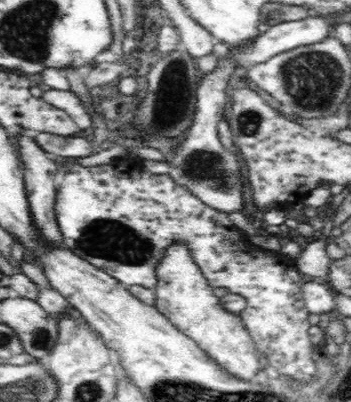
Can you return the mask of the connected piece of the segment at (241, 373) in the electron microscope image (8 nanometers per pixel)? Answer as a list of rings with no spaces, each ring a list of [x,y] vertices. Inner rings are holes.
[[[179,243],[169,247],[167,256],[165,260],[161,260],[156,273],[158,279],[154,288],[156,309],[183,335],[197,343],[201,352],[209,359],[213,359],[213,363],[217,363],[217,367],[221,367],[221,371],[225,371],[225,374],[245,382],[253,380],[261,365],[251,335],[245,331],[245,326],[238,315],[229,313],[221,306],[219,297],[214,295],[213,288],[194,265],[189,249]]]

